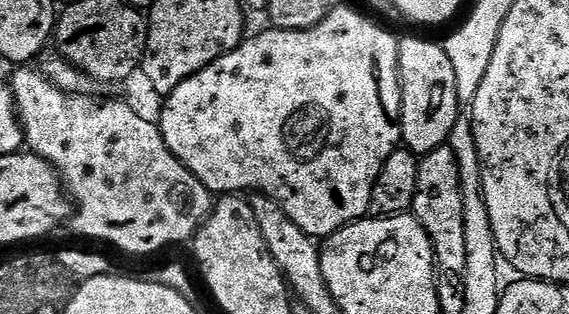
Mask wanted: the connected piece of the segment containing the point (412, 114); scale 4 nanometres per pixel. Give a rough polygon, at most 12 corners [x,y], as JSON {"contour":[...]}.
{"contour":[[401,37],[402,142],[451,139],[458,76],[439,41]]}

